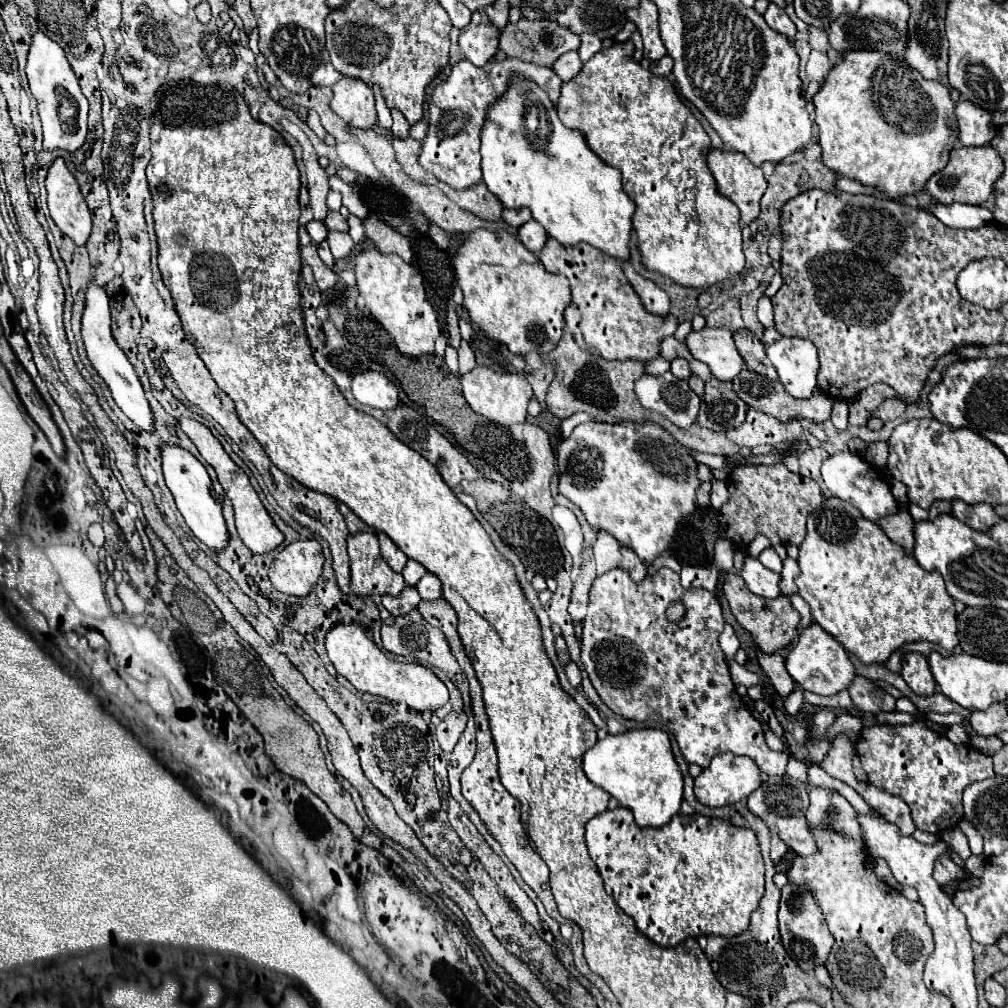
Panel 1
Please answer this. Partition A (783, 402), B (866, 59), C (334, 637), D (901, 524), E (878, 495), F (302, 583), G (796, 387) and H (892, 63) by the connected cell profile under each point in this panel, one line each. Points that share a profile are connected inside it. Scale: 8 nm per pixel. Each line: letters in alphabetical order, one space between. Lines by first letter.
A
B H
C
D
E
F
G

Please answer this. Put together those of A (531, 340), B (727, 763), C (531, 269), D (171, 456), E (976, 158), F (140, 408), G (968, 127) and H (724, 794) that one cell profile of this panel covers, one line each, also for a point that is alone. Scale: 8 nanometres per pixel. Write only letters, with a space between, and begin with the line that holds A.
A C
B H
D
E
F
G

